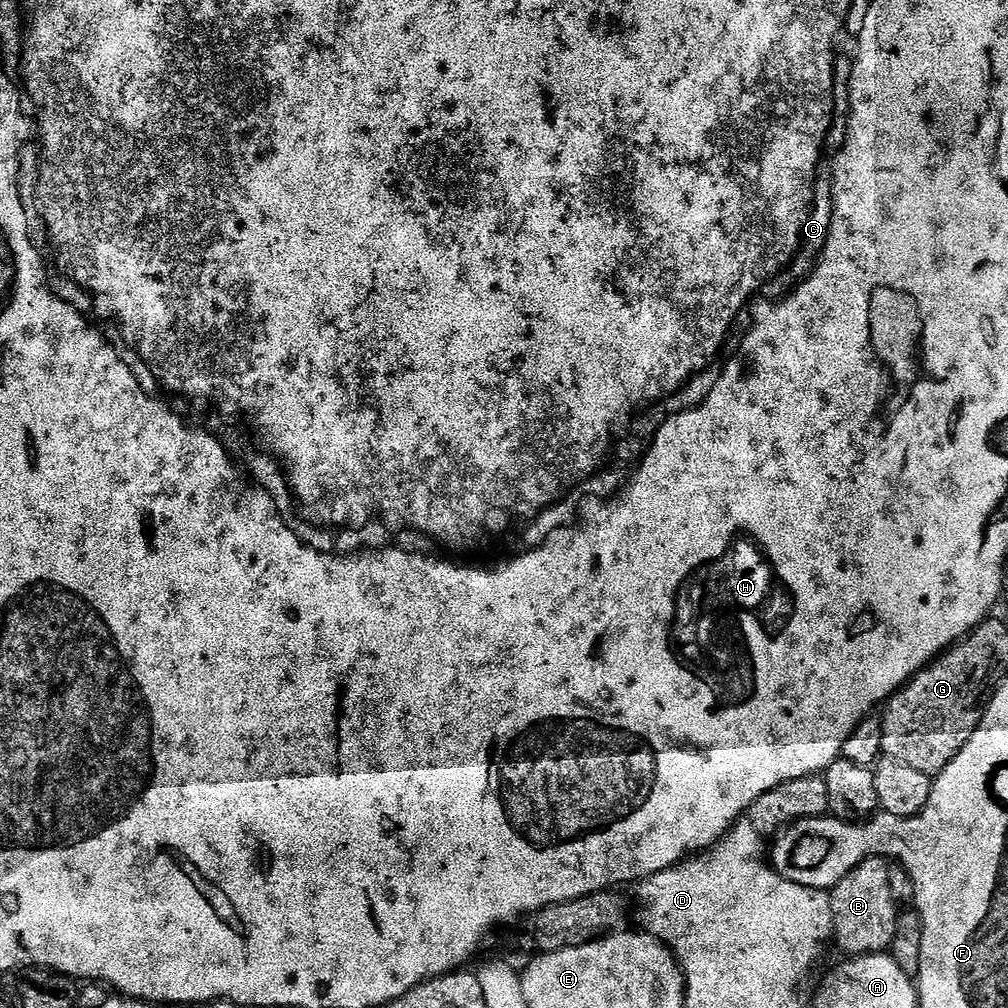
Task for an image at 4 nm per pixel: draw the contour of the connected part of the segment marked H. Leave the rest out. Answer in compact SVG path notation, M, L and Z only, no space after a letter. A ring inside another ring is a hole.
M736 528L732 540L724 544L724 552L716 560L708 560L704 568L696 568L696 584L692 584L692 576L684 576L684 588L680 592L688 592L688 608L696 608L696 588L700 588L700 604L708 604L708 616L700 616L700 620L720 620L720 624L724 620L740 620L740 616L760 616L764 624L796 620L796 596L788 588L788 580L776 572L775 562L758 558L754 534L748 528ZM746 540L751 542L742 544Z

